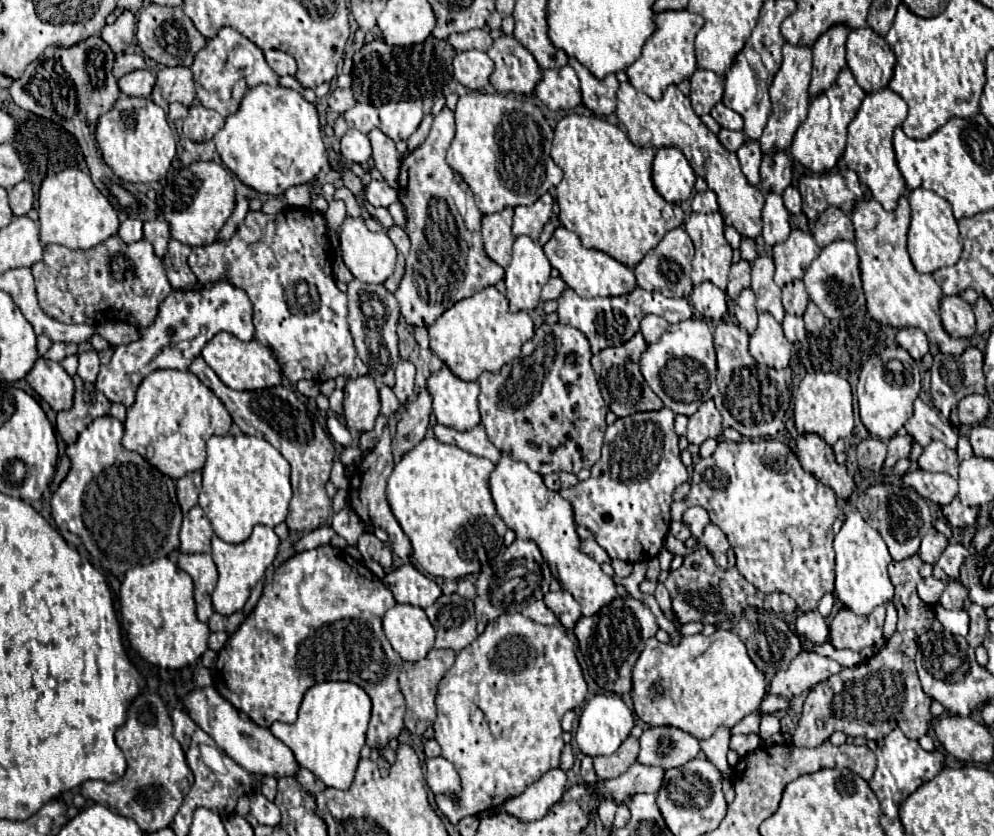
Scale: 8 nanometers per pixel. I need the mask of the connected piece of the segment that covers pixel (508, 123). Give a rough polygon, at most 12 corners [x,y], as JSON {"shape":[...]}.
{"shape":[[458,98],[446,162],[482,214],[562,180],[526,98]]}

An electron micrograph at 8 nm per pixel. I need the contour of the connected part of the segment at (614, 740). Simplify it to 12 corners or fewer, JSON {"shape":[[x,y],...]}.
{"shape":[[618,694],[586,702],[574,740],[592,758],[630,736],[632,710]]}

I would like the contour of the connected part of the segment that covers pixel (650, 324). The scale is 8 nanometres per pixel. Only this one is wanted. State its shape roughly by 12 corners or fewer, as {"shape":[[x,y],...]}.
{"shape":[[646,316],[640,324],[648,344],[660,340],[668,324],[662,316]]}

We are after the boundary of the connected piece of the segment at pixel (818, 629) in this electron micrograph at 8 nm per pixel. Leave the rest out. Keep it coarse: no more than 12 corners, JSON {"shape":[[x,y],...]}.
{"shape":[[802,612],[796,632],[808,644],[830,642],[820,612]]}

